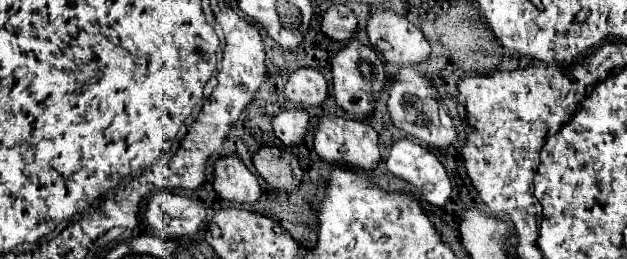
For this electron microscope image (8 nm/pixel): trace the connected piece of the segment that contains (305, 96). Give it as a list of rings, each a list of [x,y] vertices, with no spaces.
[[[313,68],[297,70],[291,74],[287,86],[285,86],[285,96],[291,100],[297,108],[305,106],[321,106],[327,102],[327,80],[323,78],[321,72]]]

